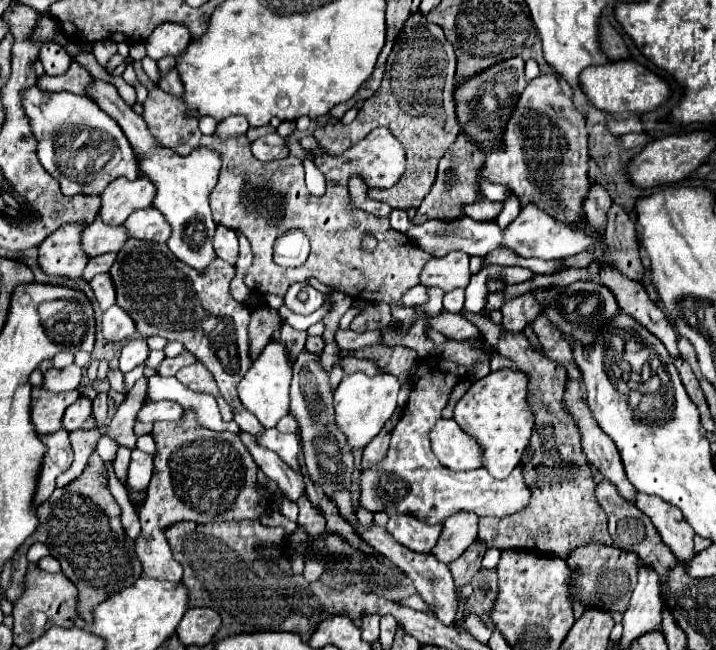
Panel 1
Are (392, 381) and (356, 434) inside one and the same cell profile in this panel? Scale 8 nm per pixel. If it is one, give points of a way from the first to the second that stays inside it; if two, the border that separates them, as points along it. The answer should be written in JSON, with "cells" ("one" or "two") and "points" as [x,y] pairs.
{"cells":"one","points":[[380,397]]}

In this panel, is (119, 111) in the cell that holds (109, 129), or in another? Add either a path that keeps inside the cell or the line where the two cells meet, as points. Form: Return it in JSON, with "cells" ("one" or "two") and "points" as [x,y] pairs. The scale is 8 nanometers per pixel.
{"cells":"two","points":[[88,97],[93,99],[94,103],[97,103],[123,129],[127,140],[129,140],[133,150],[136,152],[140,171]]}

